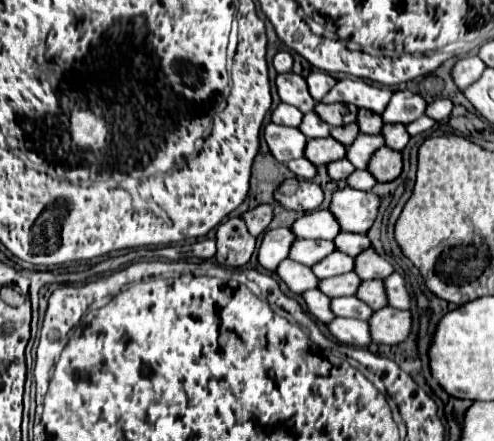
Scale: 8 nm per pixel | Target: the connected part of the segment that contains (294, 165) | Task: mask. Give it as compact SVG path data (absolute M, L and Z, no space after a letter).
M305 157L289 161L287 167L289 167L299 179L313 179L313 177L317 175L317 167L315 167L311 161L307 161Z

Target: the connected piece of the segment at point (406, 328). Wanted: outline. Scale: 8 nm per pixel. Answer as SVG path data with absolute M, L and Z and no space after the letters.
M379 309L371 317L371 337L379 345L399 345L411 335L413 315L401 309Z

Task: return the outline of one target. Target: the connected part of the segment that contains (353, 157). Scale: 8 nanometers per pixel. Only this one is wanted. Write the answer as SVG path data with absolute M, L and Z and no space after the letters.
M361 133L353 145L347 147L347 159L357 167L357 169L367 169L371 161L371 153L375 153L379 147L383 147L383 135L367 135Z

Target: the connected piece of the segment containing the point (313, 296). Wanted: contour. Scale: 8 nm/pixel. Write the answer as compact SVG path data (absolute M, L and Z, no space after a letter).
M313 289L313 291L303 293L303 299L307 303L307 311L313 317L317 317L319 321L327 323L327 321L333 321L335 319L335 315L331 313L331 299L325 293L319 293L319 289Z

